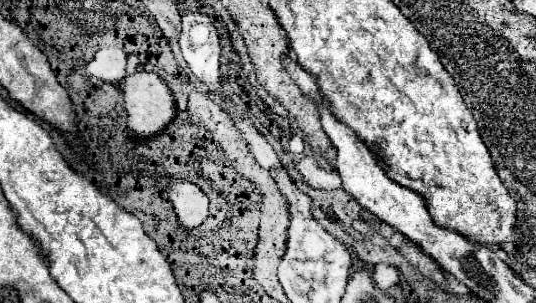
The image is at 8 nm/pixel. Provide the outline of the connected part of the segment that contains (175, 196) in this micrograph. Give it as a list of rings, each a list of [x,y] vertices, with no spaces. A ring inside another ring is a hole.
[[[178,180],[176,186],[172,186],[170,200],[174,204],[178,224],[184,230],[198,228],[208,216],[208,196],[188,180]]]

